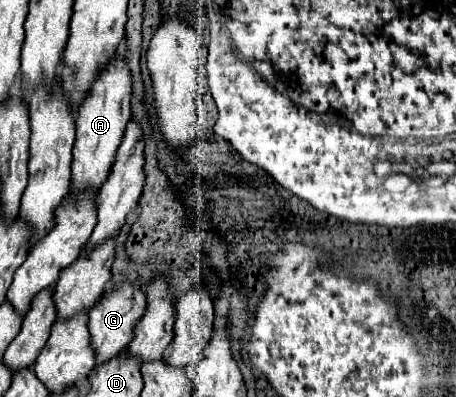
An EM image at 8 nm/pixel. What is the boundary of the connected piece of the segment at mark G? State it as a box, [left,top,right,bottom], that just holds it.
[89,282,147,364]

